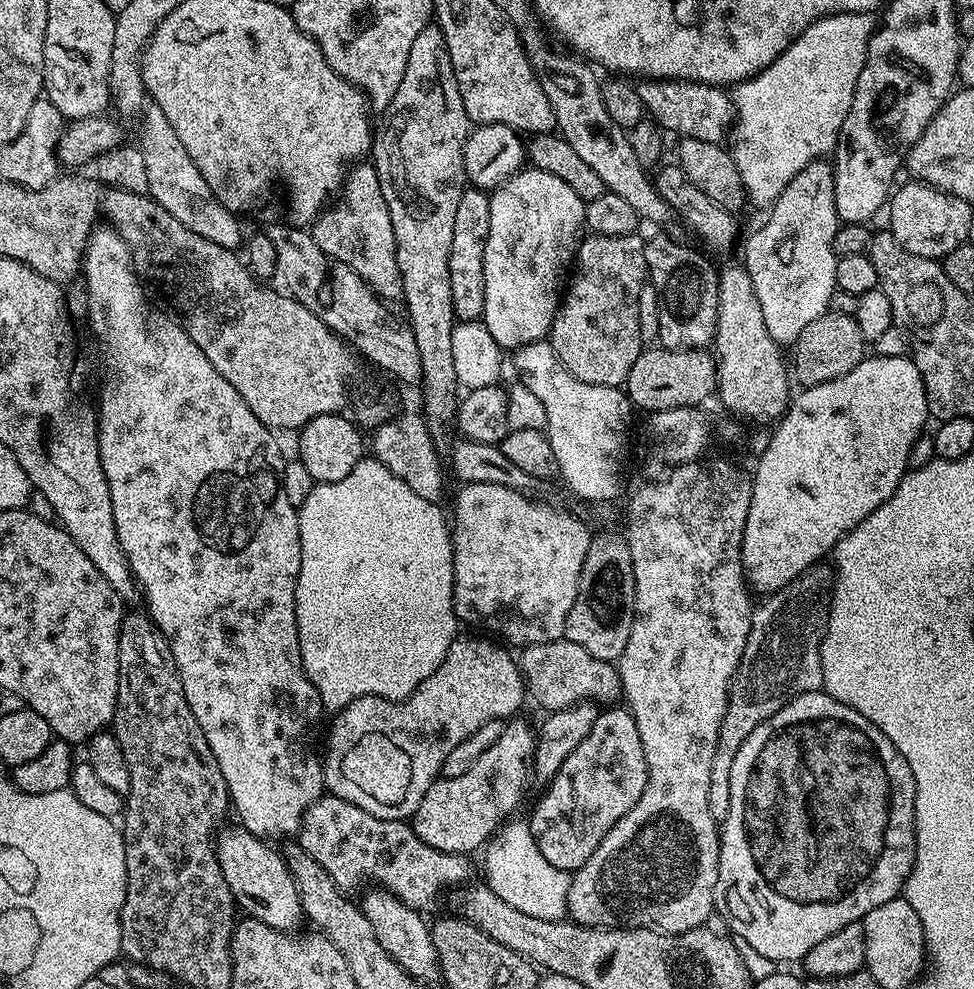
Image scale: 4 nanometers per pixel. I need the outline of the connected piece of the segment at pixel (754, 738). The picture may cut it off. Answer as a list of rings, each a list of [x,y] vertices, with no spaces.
[[[807,692],[795,696],[788,704],[783,704],[766,722],[762,722],[738,746],[738,754],[734,754],[734,766],[730,766],[730,810],[728,817],[723,820],[720,828],[720,857],[718,858],[718,882],[716,883],[717,913],[724,912],[728,924],[735,935],[750,944],[759,954],[775,962],[782,960],[803,961],[805,954],[814,950],[822,938],[830,938],[838,934],[844,926],[859,924],[874,906],[882,906],[882,902],[897,899],[904,891],[908,875],[912,873],[916,857],[916,819],[914,818],[914,774],[898,754],[898,750],[886,738],[886,734],[876,732],[872,723],[858,710],[838,702],[827,692]]]

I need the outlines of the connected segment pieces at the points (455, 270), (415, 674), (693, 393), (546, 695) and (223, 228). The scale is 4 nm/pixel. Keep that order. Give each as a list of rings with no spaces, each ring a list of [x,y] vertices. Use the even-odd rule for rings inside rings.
[[[465,187],[458,202],[458,218],[454,222],[454,242],[450,254],[450,282],[452,305],[461,321],[480,320],[484,315],[486,290],[484,289],[484,251],[490,230],[489,193],[483,188]]]
[[[365,458],[342,478],[342,482],[329,484],[313,483],[310,498],[298,509],[300,513],[300,545],[302,546],[302,562],[300,573],[296,576],[296,621],[298,622],[298,638],[300,653],[304,663],[304,672],[310,682],[318,690],[320,700],[329,713],[335,714],[363,696],[381,696],[387,700],[404,700],[413,690],[446,658],[452,641],[458,635],[456,611],[452,605],[452,587],[454,586],[454,566],[452,565],[452,533],[450,520],[440,509],[435,500],[418,498],[402,478],[398,478],[389,468],[382,466],[374,458]]]
[[[645,347],[638,362],[630,366],[626,381],[628,399],[637,409],[645,408],[648,414],[703,405],[703,400],[713,395],[715,387],[716,357],[703,348]]]
[[[563,639],[545,644],[529,644],[519,649],[518,663],[527,695],[531,699],[533,696],[548,712],[569,708],[583,700],[608,706],[621,699],[619,667],[613,661],[594,658],[594,654],[582,650],[578,642]]]
[[[150,104],[145,107],[141,118],[142,126],[138,142],[145,159],[149,196],[199,237],[215,242],[224,249],[237,251],[238,246],[241,247],[244,242],[244,233],[242,234],[242,228],[238,222],[239,217],[226,210],[214,198],[213,192],[201,171],[194,165],[194,160],[190,158],[185,146],[179,141],[177,131],[171,126],[166,114],[163,114],[156,105]]]

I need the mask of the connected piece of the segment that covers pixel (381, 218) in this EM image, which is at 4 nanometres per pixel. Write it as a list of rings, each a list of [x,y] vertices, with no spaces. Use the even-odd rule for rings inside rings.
[[[357,163],[345,175],[338,199],[316,217],[310,233],[326,255],[354,270],[380,299],[393,302],[403,297],[394,222],[390,222],[390,210],[386,206],[386,198],[382,198],[382,186],[371,163]]]

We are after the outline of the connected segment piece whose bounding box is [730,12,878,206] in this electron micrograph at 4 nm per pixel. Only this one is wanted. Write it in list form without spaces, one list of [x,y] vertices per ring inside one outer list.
[[[870,12],[821,16],[806,26],[800,37],[781,56],[774,58],[770,66],[748,80],[741,80],[731,89],[732,105],[736,107],[734,128],[737,136],[736,141],[735,136],[731,141],[730,151],[738,166],[744,195],[751,203],[753,200],[763,206],[772,205],[798,170],[827,157],[835,149],[840,127],[850,110],[850,102],[854,102],[854,86],[858,86],[858,74],[862,74],[868,43],[877,23],[877,17]]]

